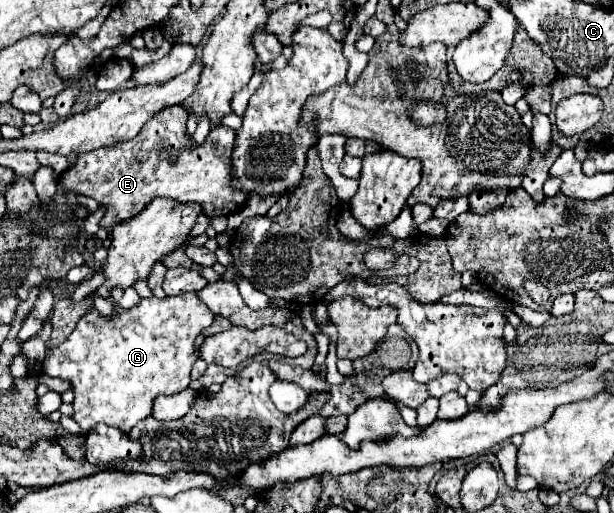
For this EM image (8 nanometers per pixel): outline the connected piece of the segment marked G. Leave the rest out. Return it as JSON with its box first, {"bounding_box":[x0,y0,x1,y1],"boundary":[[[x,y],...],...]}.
{"bounding_box":[43,293,215,433],"boundary":[[[183,293],[177,297],[165,297],[165,299],[141,299],[139,307],[133,309],[121,309],[115,307],[117,315],[113,319],[103,319],[97,309],[91,309],[75,327],[75,331],[67,337],[67,341],[59,347],[53,347],[47,351],[43,361],[43,373],[51,377],[59,377],[63,381],[73,383],[75,391],[75,415],[73,419],[79,423],[79,427],[89,433],[93,425],[105,423],[109,427],[117,427],[125,433],[133,429],[139,421],[151,415],[153,399],[157,395],[173,395],[189,387],[189,373],[193,363],[197,361],[195,353],[195,337],[207,329],[215,315],[209,311],[207,305],[203,305],[197,299],[197,293]]]}

